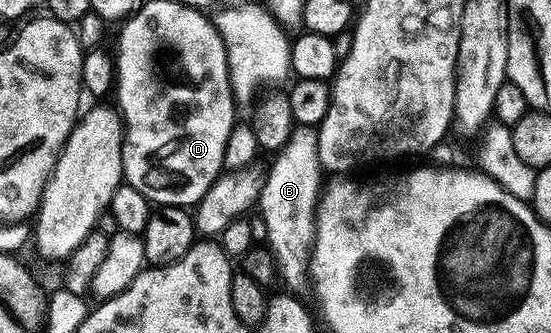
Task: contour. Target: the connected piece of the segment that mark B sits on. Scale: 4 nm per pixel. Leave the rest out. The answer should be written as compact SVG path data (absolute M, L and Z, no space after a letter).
M293 126L288 140L275 152L272 168L266 171L263 176L264 184L260 190L260 198L258 200L258 212L260 211L260 219L264 222L264 227L268 230L267 246L276 257L278 264L278 275L289 292L300 293L305 290L306 274L308 272L308 258L312 255L312 242L316 239L316 205L319 194L322 190L322 179L320 183L320 175L322 176L322 168L320 166L320 158L318 157L318 137L316 136L317 128Z

